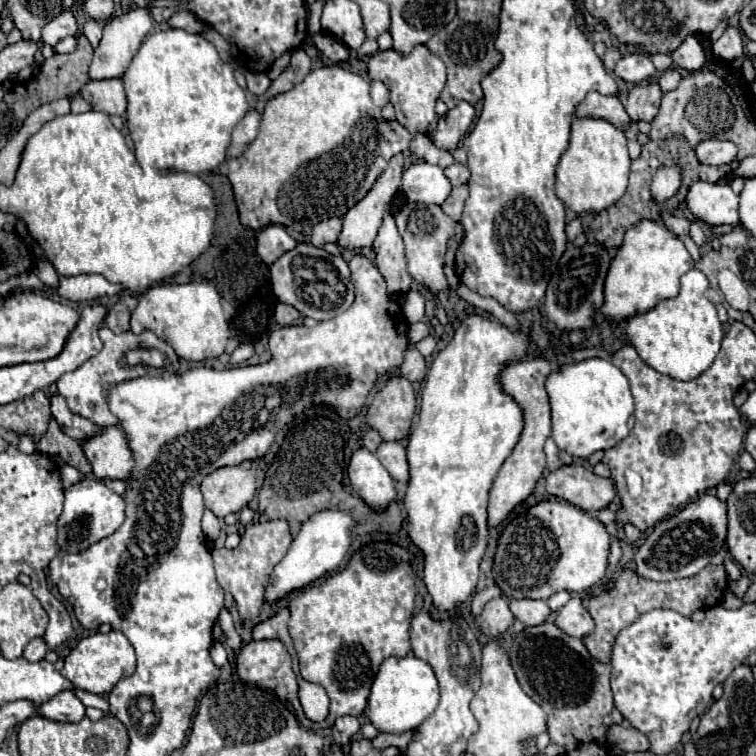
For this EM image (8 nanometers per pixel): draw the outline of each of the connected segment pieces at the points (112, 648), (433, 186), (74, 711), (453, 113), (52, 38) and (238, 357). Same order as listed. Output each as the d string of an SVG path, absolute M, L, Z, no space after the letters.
M109 631L109 633L95 633L77 643L77 647L65 657L65 667L61 669L61 675L65 675L75 689L83 689L95 695L107 695L121 679L133 675L135 671L135 653L131 643L121 631Z
M419 161L403 171L401 189L405 191L409 201L443 205L443 201L449 197L449 193L453 189L453 185L449 183L449 179L445 177L441 167Z
M63 691L63 693L55 695L53 699L49 699L47 703L43 703L39 707L39 715L53 719L53 721L77 723L85 717L85 705L75 695L75 691Z
M467 101L457 103L453 109L447 111L445 117L439 117L437 129L431 135L433 143L445 151L453 151L459 145L461 137L469 131L473 117L475 117L475 107L471 103Z
M63 11L61 15L53 17L49 23L45 23L45 27L41 29L41 41L45 45L55 45L57 41L61 41L67 35L77 35L77 21L71 15L71 11Z
M241 343L241 345L231 353L231 363L233 363L233 365L241 365L241 363L245 363L253 353L255 353L253 343Z

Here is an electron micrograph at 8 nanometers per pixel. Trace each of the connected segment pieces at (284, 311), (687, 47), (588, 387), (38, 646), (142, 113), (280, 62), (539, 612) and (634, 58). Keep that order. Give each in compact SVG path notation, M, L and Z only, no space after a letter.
M279 303L277 309L275 309L275 319L277 319L279 325L295 325L301 319L301 313L291 305Z
M687 35L685 41L671 53L671 59L677 67L683 67L687 71L697 71L705 63L705 53L701 43L693 35Z
M585 359L565 365L547 377L547 393L551 399L553 439L559 449L573 457L591 457L599 449L611 449L623 441L633 429L635 403L629 379L607 359Z
M35 637L35 639L31 639L31 643L27 645L27 649L23 651L23 657L25 657L27 661L41 661L47 651L49 651L49 645L45 643L45 639L43 639L43 637Z
M167 29L149 35L121 77L127 93L127 127L135 143L135 157L141 167L173 169L201 173L219 167L225 161L225 149L231 143L233 127L249 111L245 91L233 77L233 67L221 61L213 43L201 35L189 35L181 29Z
M283 55L283 57L279 57L273 65L271 65L271 69L267 71L267 75L269 75L269 79L271 81L275 81L281 73L283 73L283 69L289 65L289 55Z
M511 599L509 609L527 627L539 625L551 615L549 605L545 601L535 601L535 599Z
M631 53L625 55L613 71L617 77L621 77L625 83L641 83L645 79L651 79L655 75L655 67L651 63L651 59L645 53Z

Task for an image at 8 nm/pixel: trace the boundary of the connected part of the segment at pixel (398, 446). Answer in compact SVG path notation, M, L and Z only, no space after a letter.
M383 441L375 453L383 467L389 471L389 475L399 481L399 483L407 483L409 481L409 465L407 465L407 457L405 457L405 445L399 441Z

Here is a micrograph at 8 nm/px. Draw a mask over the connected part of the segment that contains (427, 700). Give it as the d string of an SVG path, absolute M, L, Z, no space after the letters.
M407 655L403 659L389 657L381 663L379 673L371 685L371 695L369 695L369 721L381 731L381 733L393 733L401 735L405 731L413 731L419 727L433 711L437 709L439 703L439 685L433 675L433 669L413 657Z

